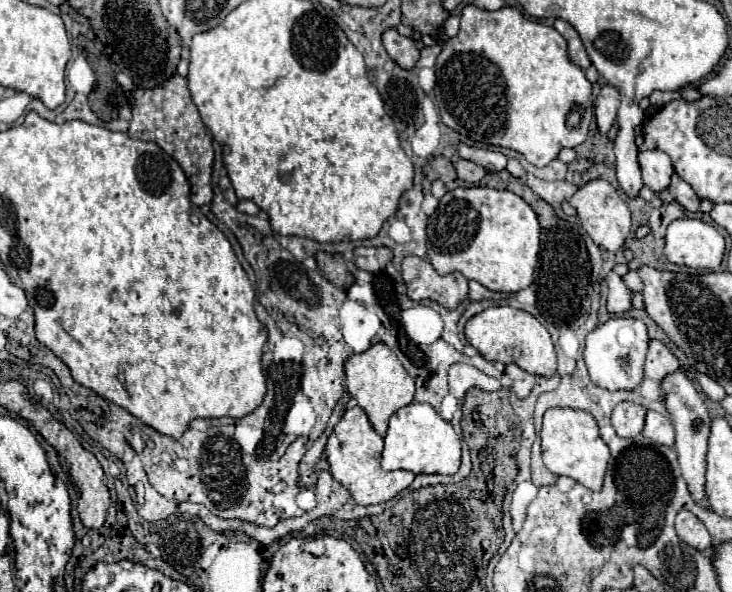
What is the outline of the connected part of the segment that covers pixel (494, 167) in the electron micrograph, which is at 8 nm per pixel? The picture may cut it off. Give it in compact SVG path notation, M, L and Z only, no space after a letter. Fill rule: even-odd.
M460 143L456 147L456 151L458 151L458 155L462 159L468 159L468 161L484 167L488 173L498 173L498 171L506 169L506 163L508 163L508 159L502 153L498 153L498 151L484 151L484 149L468 147L464 143Z

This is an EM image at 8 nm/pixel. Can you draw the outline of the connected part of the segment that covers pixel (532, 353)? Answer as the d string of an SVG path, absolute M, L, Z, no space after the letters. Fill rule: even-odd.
M490 307L472 317L466 323L464 335L470 345L474 345L480 355L488 361L500 361L504 365L516 363L520 369L540 375L552 377L556 373L556 351L552 337L544 325L530 313L514 307Z

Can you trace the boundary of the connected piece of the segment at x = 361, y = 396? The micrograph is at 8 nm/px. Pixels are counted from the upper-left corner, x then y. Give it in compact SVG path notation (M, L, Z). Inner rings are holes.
M376 343L368 351L348 357L344 371L346 371L346 389L350 397L354 397L358 405L366 411L374 431L380 437L384 437L392 413L414 401L414 379L406 373L394 351L384 343Z

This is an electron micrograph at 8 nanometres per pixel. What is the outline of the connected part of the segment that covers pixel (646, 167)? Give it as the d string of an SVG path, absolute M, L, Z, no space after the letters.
M664 153L664 159L652 159L652 163L640 163L642 167L642 179L644 183L652 183L650 187L654 193L660 193L670 187L670 177L674 173L670 157Z

